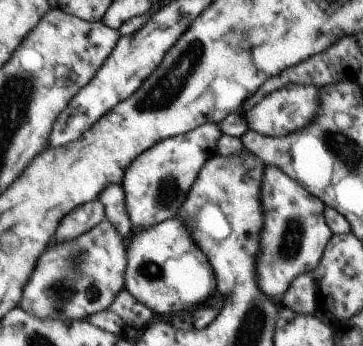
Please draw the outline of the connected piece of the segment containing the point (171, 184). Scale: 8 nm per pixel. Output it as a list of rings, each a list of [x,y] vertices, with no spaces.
[[[217,123],[202,124],[187,134],[156,144],[134,159],[121,186],[125,191],[125,204],[135,231],[150,229],[179,216],[202,168],[220,153],[219,141],[223,135]]]

